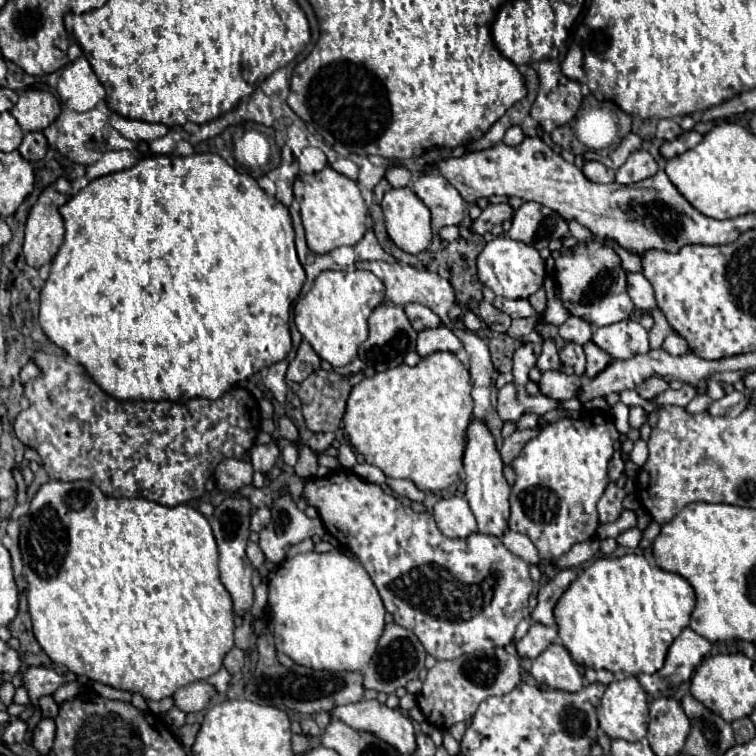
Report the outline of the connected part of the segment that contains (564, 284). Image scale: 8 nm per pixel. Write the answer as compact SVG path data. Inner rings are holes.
M578 243L574 245L572 255L562 253L556 259L556 285L568 311L586 319L590 325L612 325L628 319L634 313L632 299L626 293L626 271L622 269L618 255L606 245Z

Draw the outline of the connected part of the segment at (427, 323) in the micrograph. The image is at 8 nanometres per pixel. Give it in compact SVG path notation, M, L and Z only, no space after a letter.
M408 303L404 307L404 311L406 311L406 315L408 315L408 319L416 331L424 331L424 329L432 329L432 327L440 325L440 319L424 305Z

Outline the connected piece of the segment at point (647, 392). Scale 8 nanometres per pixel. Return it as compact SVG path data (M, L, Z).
M652 377L652 379L646 379L644 383L640 383L636 387L636 391L644 397L644 399L654 399L658 393L666 391L668 389L668 383L664 379L658 379L658 377Z

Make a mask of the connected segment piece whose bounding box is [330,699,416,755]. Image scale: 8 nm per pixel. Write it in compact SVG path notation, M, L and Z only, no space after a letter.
M376 699L334 707L330 715L356 731L368 731L376 735L378 739L396 747L402 755L414 753L416 749L412 721L400 709L390 709Z

